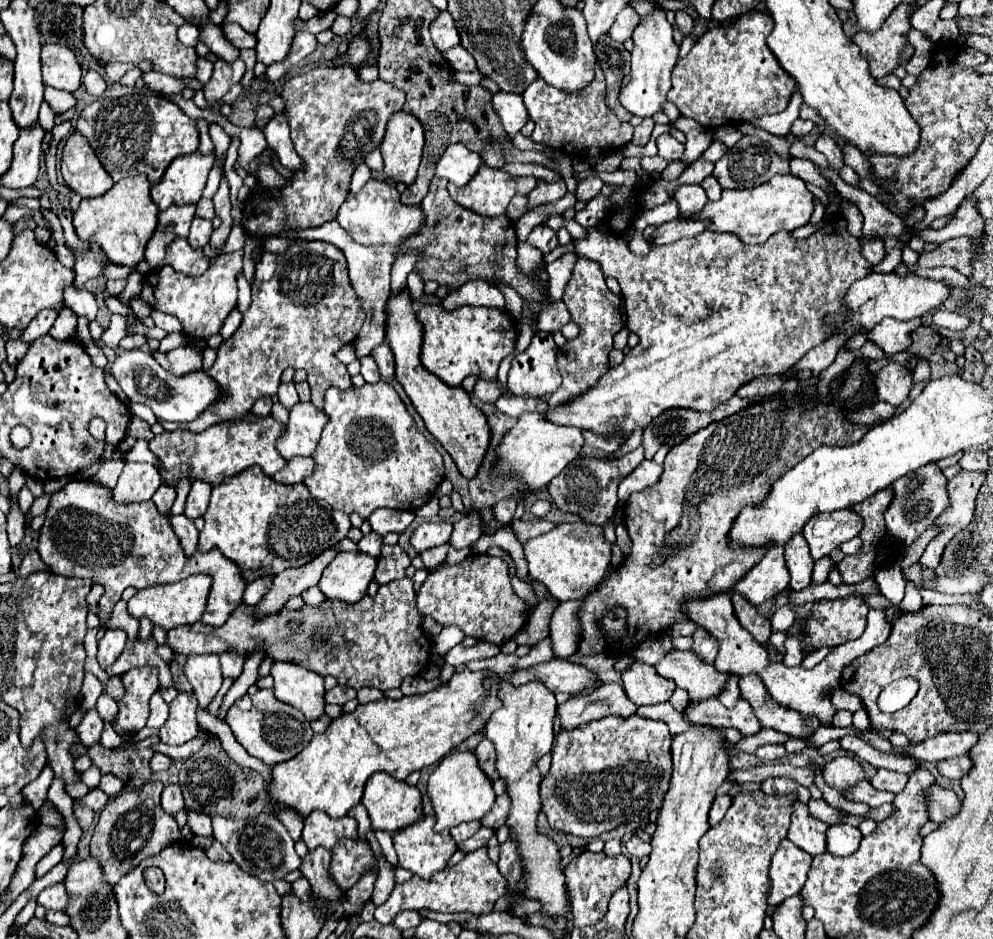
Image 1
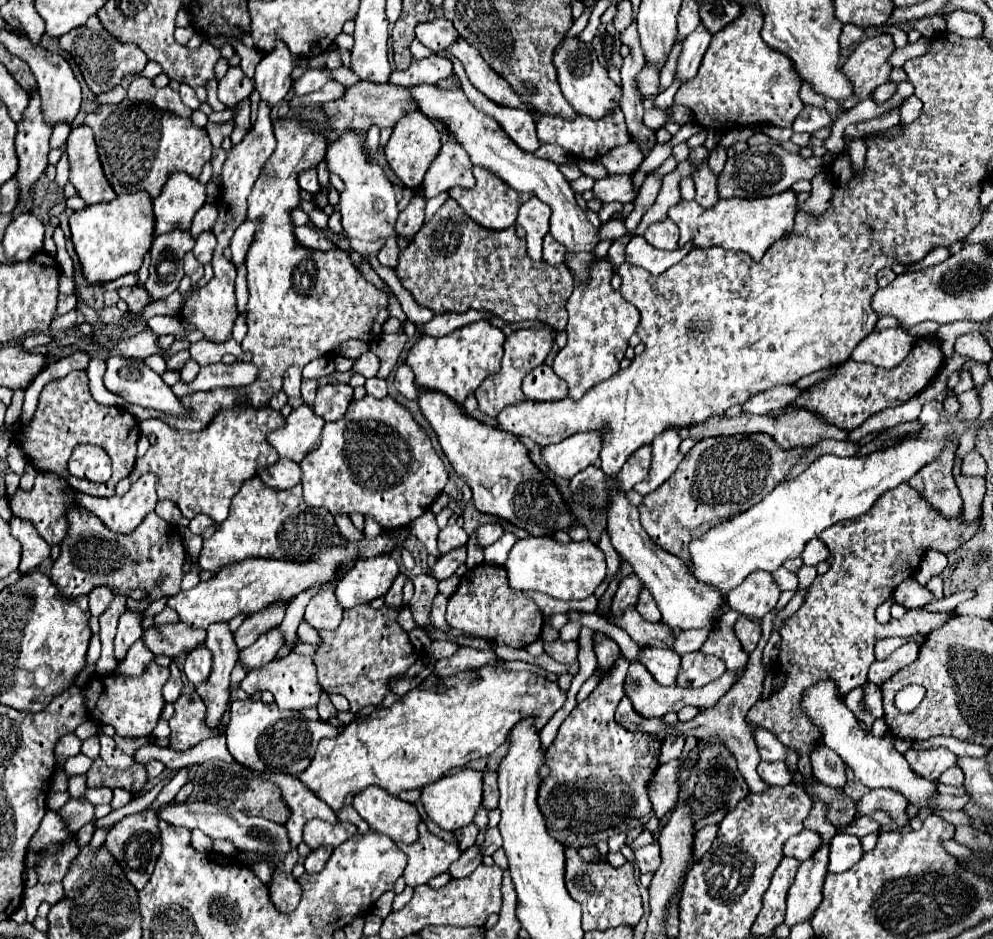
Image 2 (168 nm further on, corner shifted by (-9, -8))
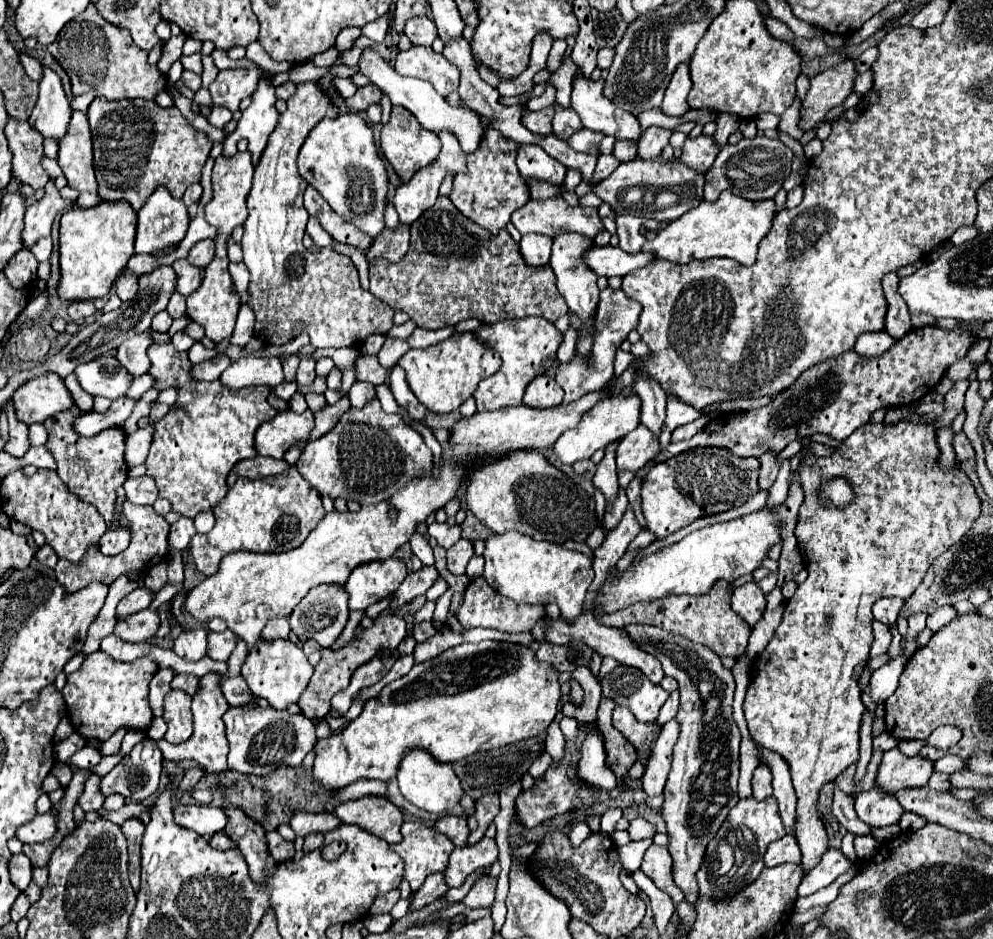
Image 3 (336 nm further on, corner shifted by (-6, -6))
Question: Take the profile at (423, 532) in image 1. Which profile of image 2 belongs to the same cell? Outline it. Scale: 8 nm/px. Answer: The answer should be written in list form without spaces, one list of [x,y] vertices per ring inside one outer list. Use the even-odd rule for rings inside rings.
[[[446,525],[440,535],[438,535],[438,549],[440,549],[440,555],[452,551],[452,549],[458,549],[458,547],[464,547],[468,543],[468,535],[464,533],[462,527],[458,525]]]

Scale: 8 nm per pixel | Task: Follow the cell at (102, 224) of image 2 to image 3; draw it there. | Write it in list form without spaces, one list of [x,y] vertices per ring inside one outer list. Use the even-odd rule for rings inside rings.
[[[101,201],[91,209],[69,209],[61,215],[61,281],[59,297],[69,301],[93,301],[105,297],[133,255],[137,213],[125,201]]]

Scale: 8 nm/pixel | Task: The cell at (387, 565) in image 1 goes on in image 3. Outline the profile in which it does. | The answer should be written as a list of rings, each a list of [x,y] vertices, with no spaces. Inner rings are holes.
[[[387,609],[375,619],[375,625],[369,627],[363,637],[359,641],[351,641],[347,647],[341,647],[340,649],[331,649],[331,647],[321,647],[319,653],[321,653],[321,661],[317,663],[317,667],[314,668],[313,677],[307,685],[307,689],[303,691],[301,699],[299,699],[299,707],[303,711],[305,717],[309,719],[321,719],[325,717],[329,711],[331,711],[331,697],[345,689],[349,685],[349,679],[351,679],[351,673],[362,665],[363,663],[375,657],[381,651],[381,649],[397,649],[397,645],[405,639],[407,635],[407,623],[405,619],[397,619],[395,615],[387,613]]]

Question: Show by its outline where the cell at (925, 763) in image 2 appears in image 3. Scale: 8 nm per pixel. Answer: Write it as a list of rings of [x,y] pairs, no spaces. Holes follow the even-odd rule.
[[[897,747],[883,753],[877,771],[877,785],[883,793],[895,793],[903,787],[925,787],[933,775],[933,761],[925,757],[905,757]]]

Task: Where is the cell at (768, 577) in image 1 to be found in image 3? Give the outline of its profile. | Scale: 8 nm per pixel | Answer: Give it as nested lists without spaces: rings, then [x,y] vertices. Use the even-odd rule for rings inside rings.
[[[749,581],[741,587],[737,587],[731,595],[731,607],[737,615],[741,615],[751,627],[761,619],[765,611],[765,593],[755,581]]]

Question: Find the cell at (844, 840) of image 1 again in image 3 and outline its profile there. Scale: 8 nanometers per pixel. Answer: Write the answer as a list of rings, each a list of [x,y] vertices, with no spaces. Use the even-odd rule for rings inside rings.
[[[829,849],[819,865],[815,865],[801,881],[799,885],[799,897],[811,895],[827,885],[831,885],[839,875],[849,871],[853,867],[853,861],[841,853],[841,849]]]

